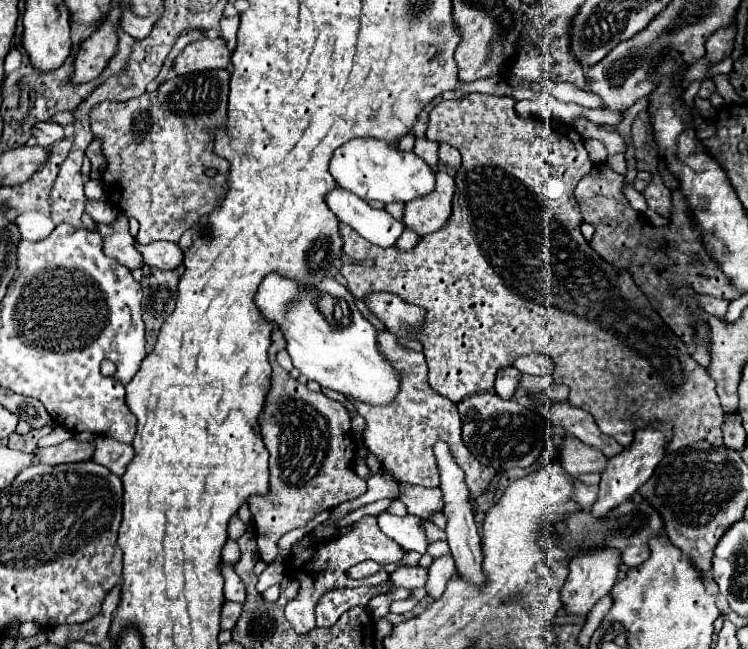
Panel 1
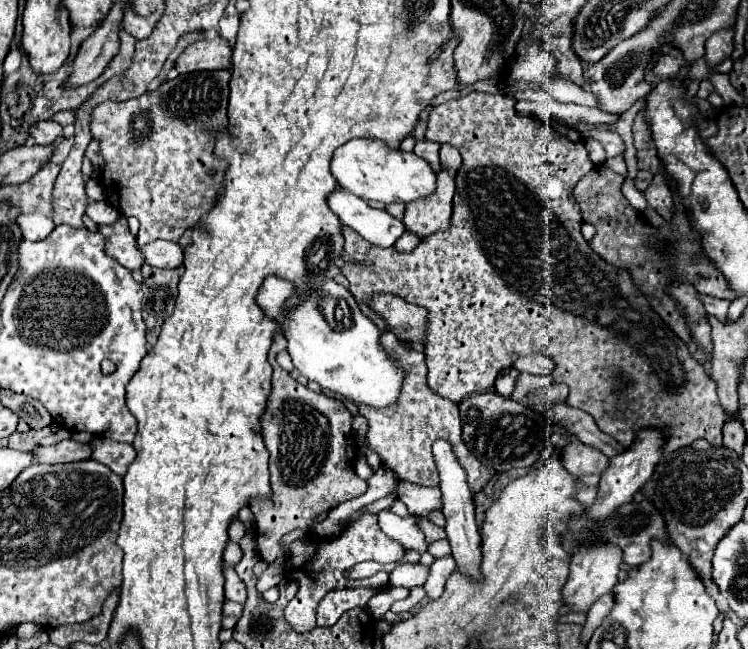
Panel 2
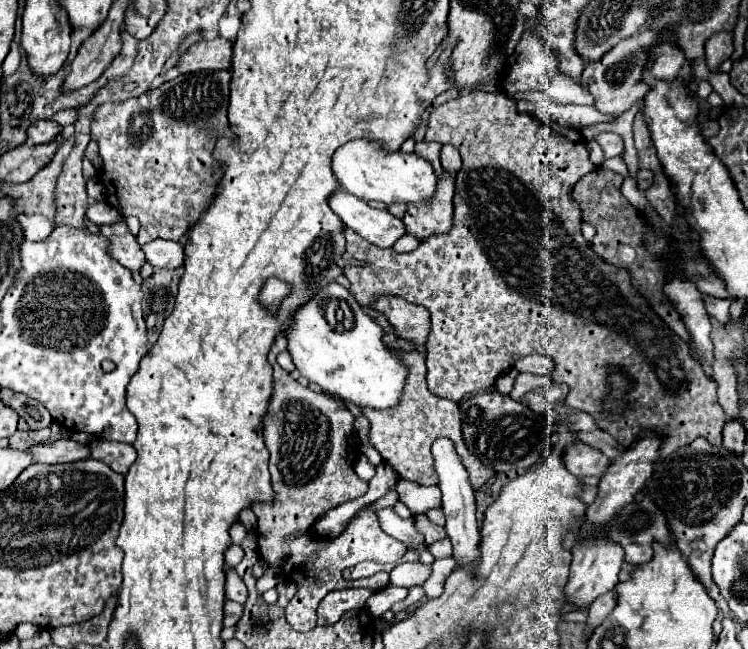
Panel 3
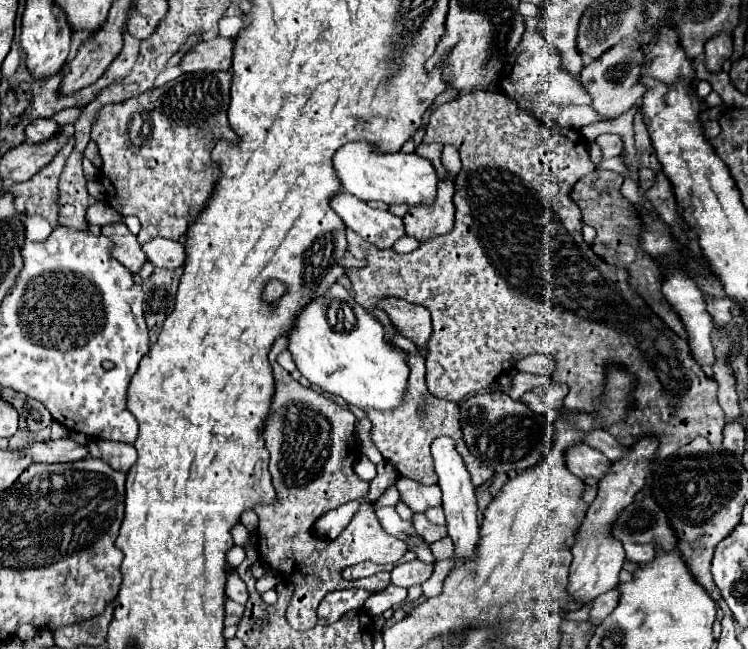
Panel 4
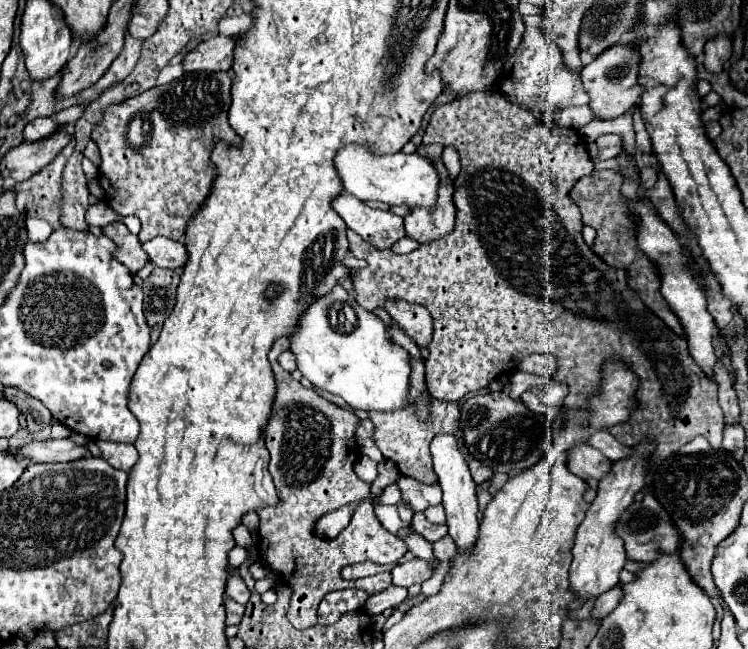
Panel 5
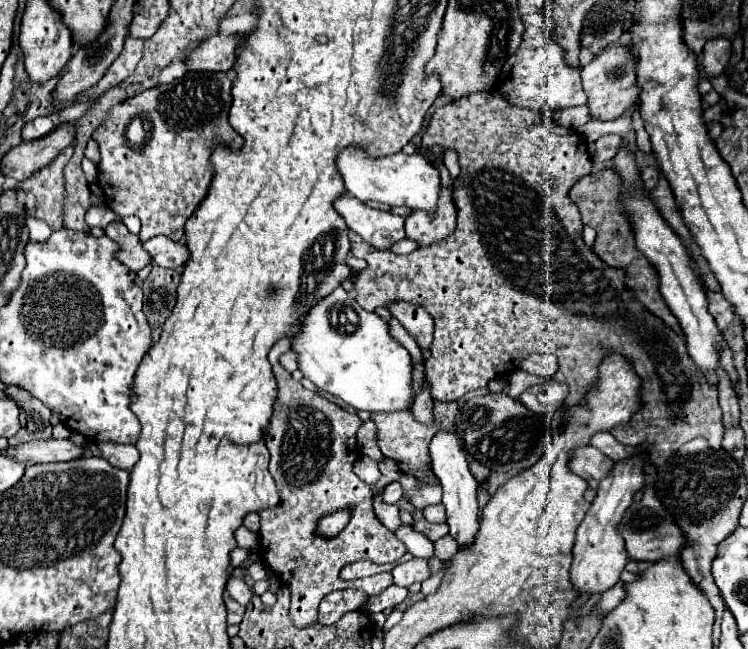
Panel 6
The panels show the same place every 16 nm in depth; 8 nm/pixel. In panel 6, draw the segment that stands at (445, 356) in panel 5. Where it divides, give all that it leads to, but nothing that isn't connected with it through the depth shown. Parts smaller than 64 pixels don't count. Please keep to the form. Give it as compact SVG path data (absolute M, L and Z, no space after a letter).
M484 90L436 108L422 136L424 148L432 144L440 144L444 150L454 148L460 156L462 170L454 180L458 218L452 236L432 246L420 246L412 254L398 256L390 250L376 250L364 244L350 230L350 252L368 262L368 268L354 270L352 276L356 302L366 310L374 310L388 302L404 300L424 306L434 318L430 358L424 362L432 398L446 402L460 400L466 392L486 388L490 380L516 370L522 358L540 352L556 356L558 372L554 380L566 382L570 388L566 406L578 406L584 404L586 392L598 380L600 360L608 354L622 354L642 380L642 408L632 414L628 424L612 428L610 434L624 446L654 446L650 460L656 466L664 464L682 444L696 436L704 436L710 448L718 450L724 426L716 386L708 386L704 374L696 370L684 348L684 338L646 310L624 284L624 270L606 266L582 240L580 212L568 198L568 190L582 176L590 174L594 164L578 132L558 126L536 110L512 108L498 92Z

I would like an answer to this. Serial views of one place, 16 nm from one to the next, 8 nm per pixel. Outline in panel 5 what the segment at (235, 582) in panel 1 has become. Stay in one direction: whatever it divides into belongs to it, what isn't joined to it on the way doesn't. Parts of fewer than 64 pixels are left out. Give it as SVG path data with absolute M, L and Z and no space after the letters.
M230 574L230 576L228 576L226 594L228 594L232 600L236 600L238 604L246 604L246 602L248 602L248 596L250 596L244 580L242 580L240 576L236 576L236 574Z

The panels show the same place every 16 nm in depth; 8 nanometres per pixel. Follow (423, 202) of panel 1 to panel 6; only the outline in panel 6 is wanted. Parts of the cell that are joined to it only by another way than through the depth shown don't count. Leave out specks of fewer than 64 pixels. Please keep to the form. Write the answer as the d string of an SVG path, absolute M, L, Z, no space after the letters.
M444 186L440 188L440 204L436 208L436 216L412 210L412 214L408 214L404 220L406 220L406 236L422 246L434 244L450 236L456 228L456 206L452 202L452 188Z

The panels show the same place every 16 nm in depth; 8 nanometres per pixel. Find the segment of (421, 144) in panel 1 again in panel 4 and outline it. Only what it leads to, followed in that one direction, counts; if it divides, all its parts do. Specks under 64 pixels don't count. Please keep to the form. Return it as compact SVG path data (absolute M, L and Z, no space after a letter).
M420 142L420 144L416 146L416 154L424 156L426 160L430 160L430 162L432 162L432 166L436 168L438 176L446 174L444 166L442 166L442 162L440 162L440 152L442 152L442 144L436 144L436 142L434 142L434 144L426 144L426 142Z

